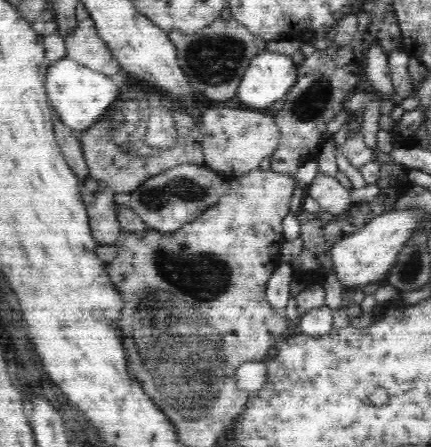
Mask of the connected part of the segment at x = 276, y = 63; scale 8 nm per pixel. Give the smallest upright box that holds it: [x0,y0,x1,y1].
[235,51,297,108]

